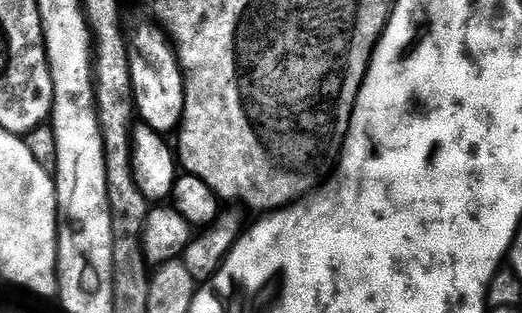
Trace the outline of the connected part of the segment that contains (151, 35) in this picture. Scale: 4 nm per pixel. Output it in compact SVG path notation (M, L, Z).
M155 21L140 22L127 35L128 59L132 91L136 97L136 112L139 121L157 133L168 136L180 125L184 115L184 71L176 58L172 45L163 26Z

